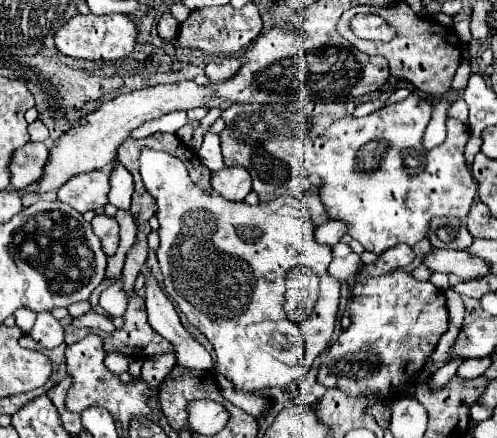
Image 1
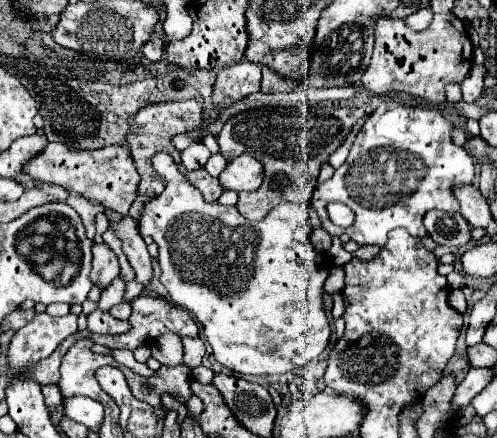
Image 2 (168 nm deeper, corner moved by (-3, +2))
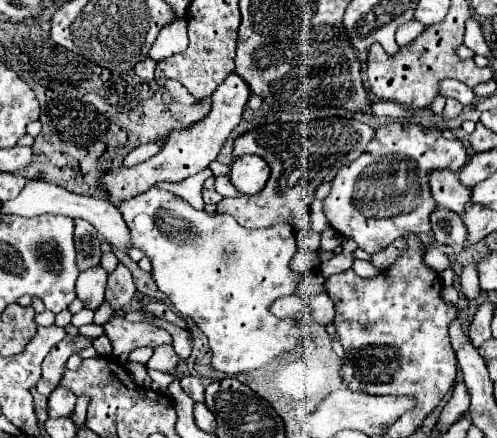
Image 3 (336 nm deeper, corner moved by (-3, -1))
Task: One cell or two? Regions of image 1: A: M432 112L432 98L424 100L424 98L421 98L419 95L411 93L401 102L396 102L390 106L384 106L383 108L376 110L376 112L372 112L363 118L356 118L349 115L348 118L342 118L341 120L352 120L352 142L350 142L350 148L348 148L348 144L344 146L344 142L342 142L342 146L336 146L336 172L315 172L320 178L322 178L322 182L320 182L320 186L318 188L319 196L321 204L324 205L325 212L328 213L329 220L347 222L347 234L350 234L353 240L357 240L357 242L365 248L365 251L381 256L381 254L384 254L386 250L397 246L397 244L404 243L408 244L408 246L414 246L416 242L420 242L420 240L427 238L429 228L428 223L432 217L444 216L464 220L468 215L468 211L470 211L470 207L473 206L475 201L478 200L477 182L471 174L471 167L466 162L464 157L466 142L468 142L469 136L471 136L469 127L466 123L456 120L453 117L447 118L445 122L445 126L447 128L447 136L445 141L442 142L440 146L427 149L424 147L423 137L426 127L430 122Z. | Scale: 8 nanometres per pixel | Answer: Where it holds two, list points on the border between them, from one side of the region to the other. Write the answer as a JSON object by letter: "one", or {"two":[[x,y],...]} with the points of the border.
{"A":"one"}

